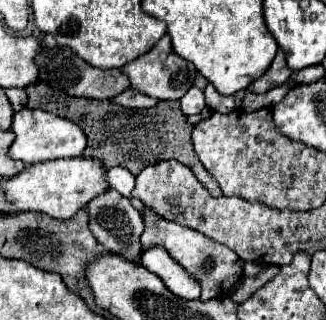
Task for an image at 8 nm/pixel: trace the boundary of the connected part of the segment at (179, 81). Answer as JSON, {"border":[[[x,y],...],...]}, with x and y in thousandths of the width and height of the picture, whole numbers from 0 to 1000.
{"border":[[[503,106],[491,119],[491,131],[460,163],[405,188],[374,219],[393,231],[411,281],[429,281],[436,294],[454,294],[454,300],[485,306],[485,313],[552,313],[577,288],[577,275],[589,275],[595,244],[607,231],[595,200],[583,200],[577,188],[564,188],[558,175],[546,175],[528,156],[528,131],[521,131],[515,106]]]}

